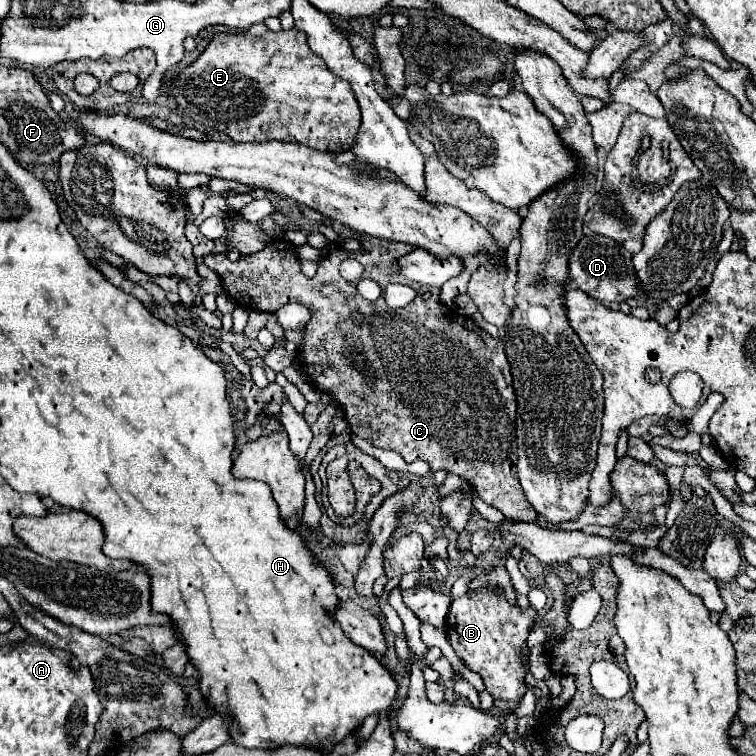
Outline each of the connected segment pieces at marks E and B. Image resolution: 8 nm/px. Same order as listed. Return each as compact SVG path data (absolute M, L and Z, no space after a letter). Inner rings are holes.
M256 23L250 31L240 35L216 35L206 51L188 65L186 71L182 71L182 77L178 77L172 87L168 87L184 115L202 127L228 135L234 143L276 139L286 143L304 143L306 147L330 153L348 151L360 127L360 109L356 95L352 95L350 89L348 81L332 75L324 59L312 53L304 31L290 29L274 33L264 23Z
M490 585L468 591L466 595L452 601L450 613L446 617L446 631L456 655L468 669L482 675L486 691L494 699L518 701L526 691L526 639L534 627L534 621L536 609L520 609L518 605L510 605L504 589Z

